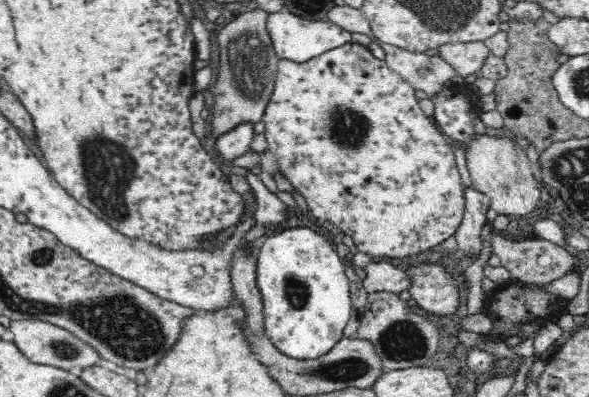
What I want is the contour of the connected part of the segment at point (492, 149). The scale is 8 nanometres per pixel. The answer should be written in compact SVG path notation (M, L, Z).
M477 135L466 152L466 163L472 184L490 198L490 208L497 213L522 216L537 208L542 190L531 171L525 147L516 139Z

